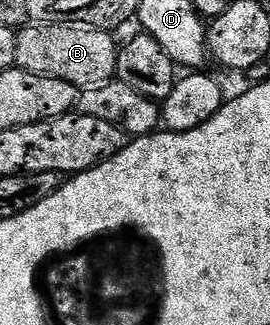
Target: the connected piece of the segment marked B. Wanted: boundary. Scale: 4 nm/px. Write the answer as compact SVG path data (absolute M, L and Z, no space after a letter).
M29 23L17 31L17 67L48 79L67 81L79 89L114 82L119 43L101 27L74 23Z

